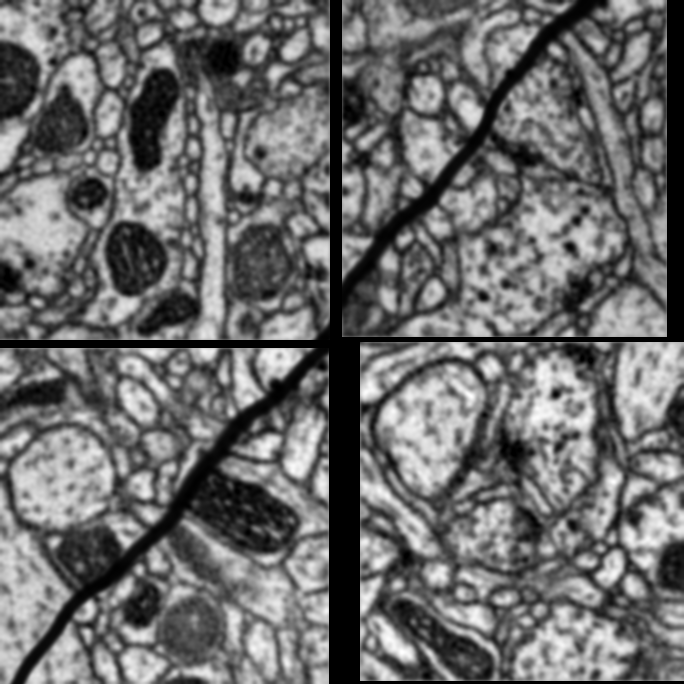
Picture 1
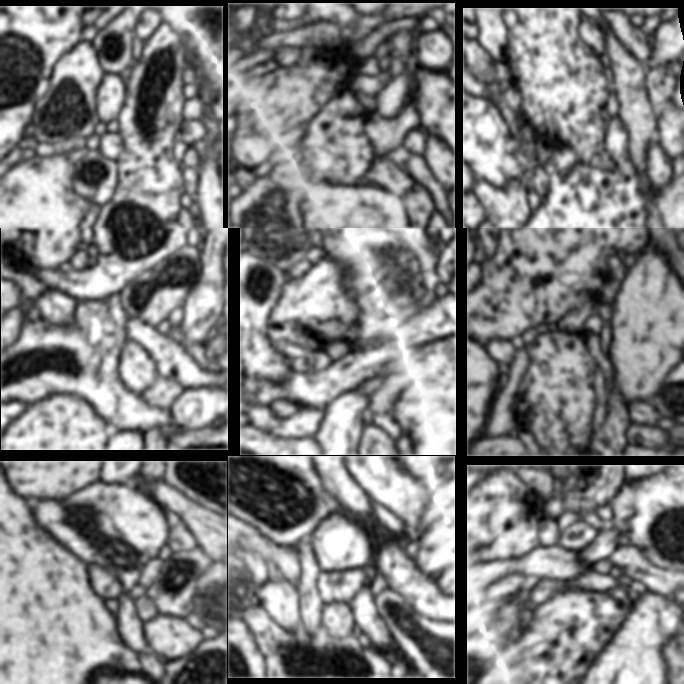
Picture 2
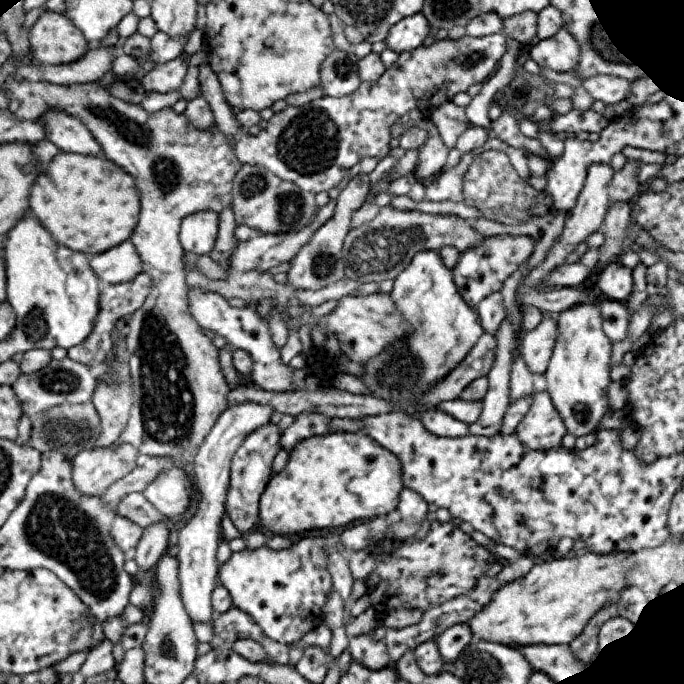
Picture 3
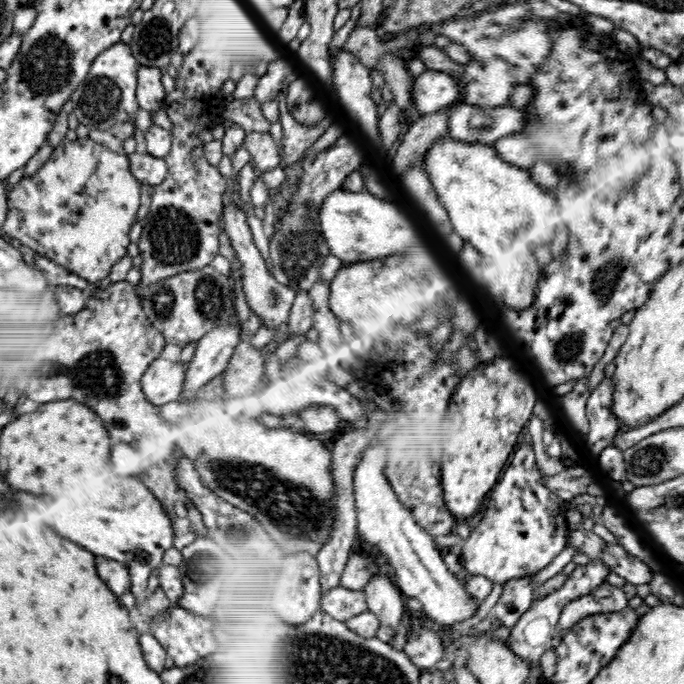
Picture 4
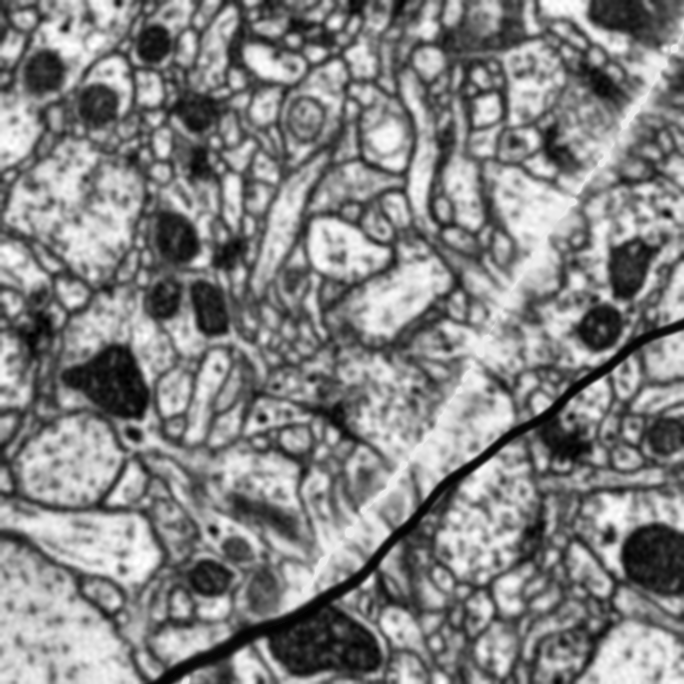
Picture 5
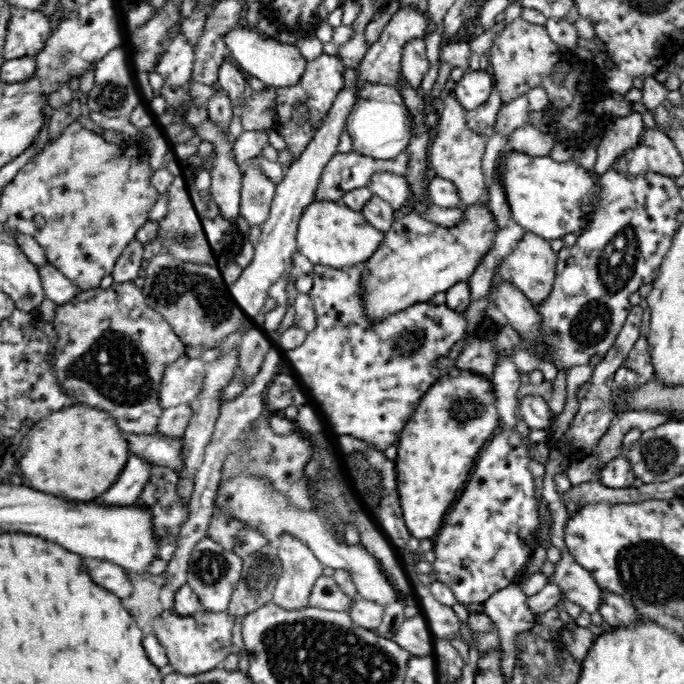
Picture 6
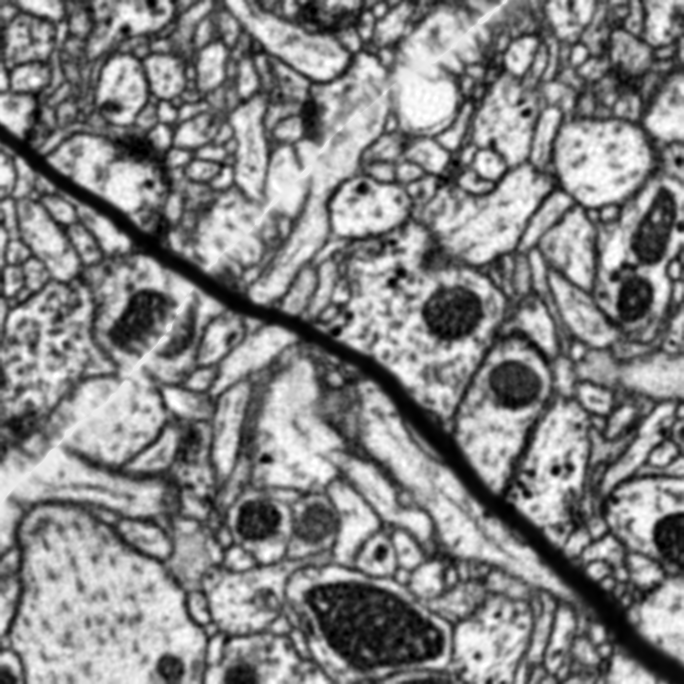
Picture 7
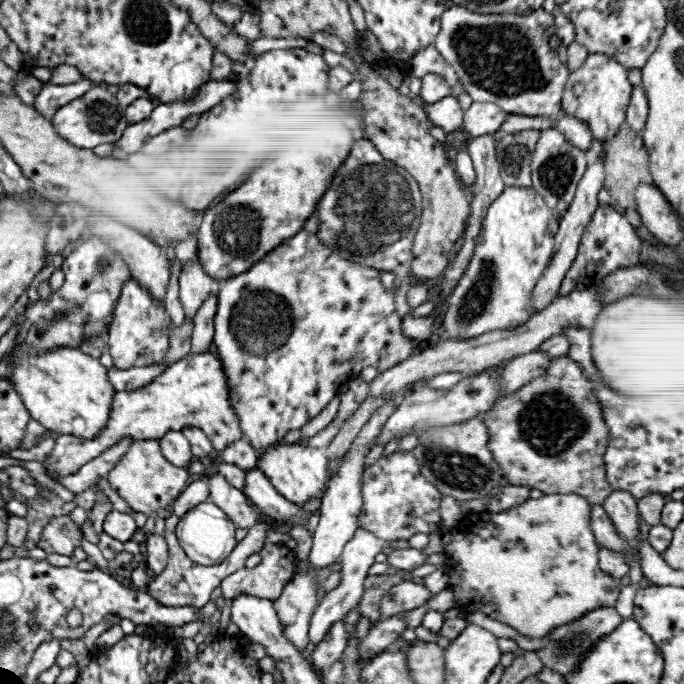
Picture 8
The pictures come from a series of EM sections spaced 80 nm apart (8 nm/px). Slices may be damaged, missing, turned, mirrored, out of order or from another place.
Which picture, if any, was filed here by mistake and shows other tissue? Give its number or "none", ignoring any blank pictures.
none

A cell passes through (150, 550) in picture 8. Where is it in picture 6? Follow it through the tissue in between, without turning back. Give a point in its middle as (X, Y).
(414, 67)

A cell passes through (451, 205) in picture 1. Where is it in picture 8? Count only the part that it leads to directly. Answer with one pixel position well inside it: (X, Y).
(139, 332)

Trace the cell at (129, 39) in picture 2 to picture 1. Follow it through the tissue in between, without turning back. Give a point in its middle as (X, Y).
(113, 60)

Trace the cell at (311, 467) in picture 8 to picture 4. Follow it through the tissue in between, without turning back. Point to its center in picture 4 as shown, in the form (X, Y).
(357, 228)

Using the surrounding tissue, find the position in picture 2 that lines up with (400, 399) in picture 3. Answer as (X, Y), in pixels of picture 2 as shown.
(415, 296)

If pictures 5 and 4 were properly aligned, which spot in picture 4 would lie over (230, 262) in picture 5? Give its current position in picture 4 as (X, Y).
(231, 254)

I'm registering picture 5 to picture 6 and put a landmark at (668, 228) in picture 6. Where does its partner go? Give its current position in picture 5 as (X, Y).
(678, 237)

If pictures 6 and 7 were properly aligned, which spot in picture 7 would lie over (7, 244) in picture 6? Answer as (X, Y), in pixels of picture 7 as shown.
(43, 212)

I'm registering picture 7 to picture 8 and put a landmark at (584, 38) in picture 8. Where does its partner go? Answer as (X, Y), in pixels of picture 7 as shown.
(281, 647)

